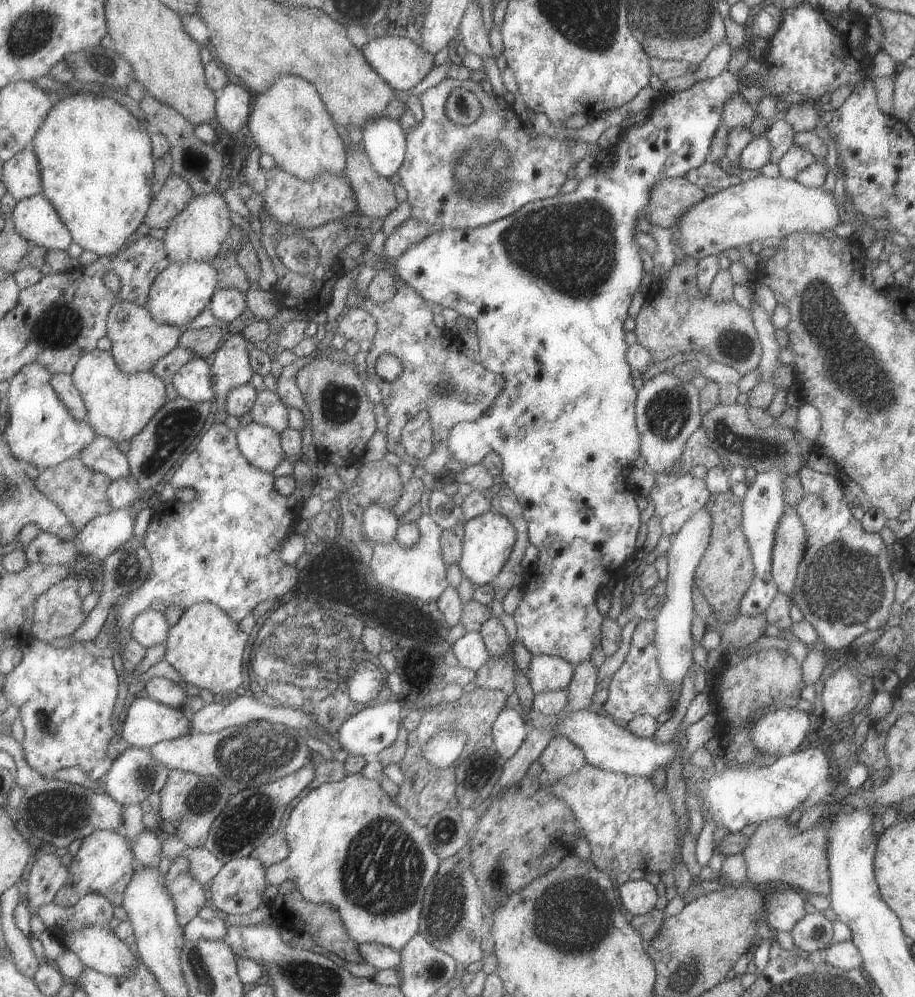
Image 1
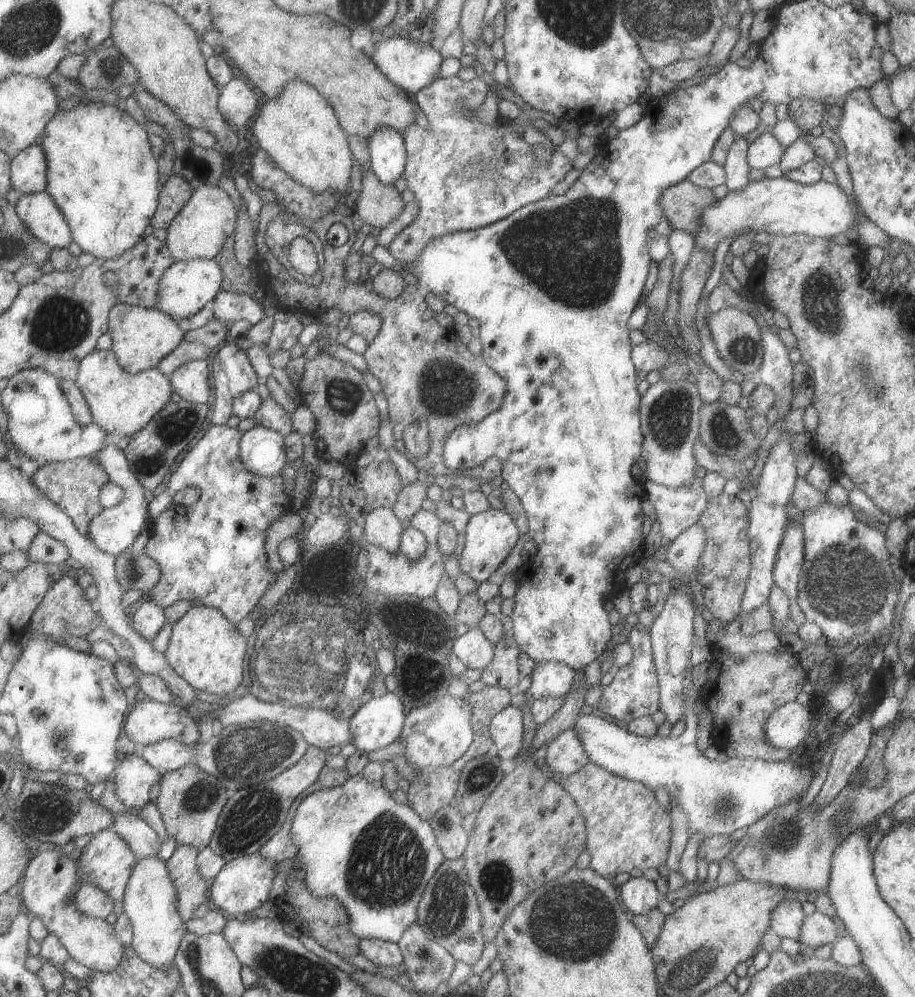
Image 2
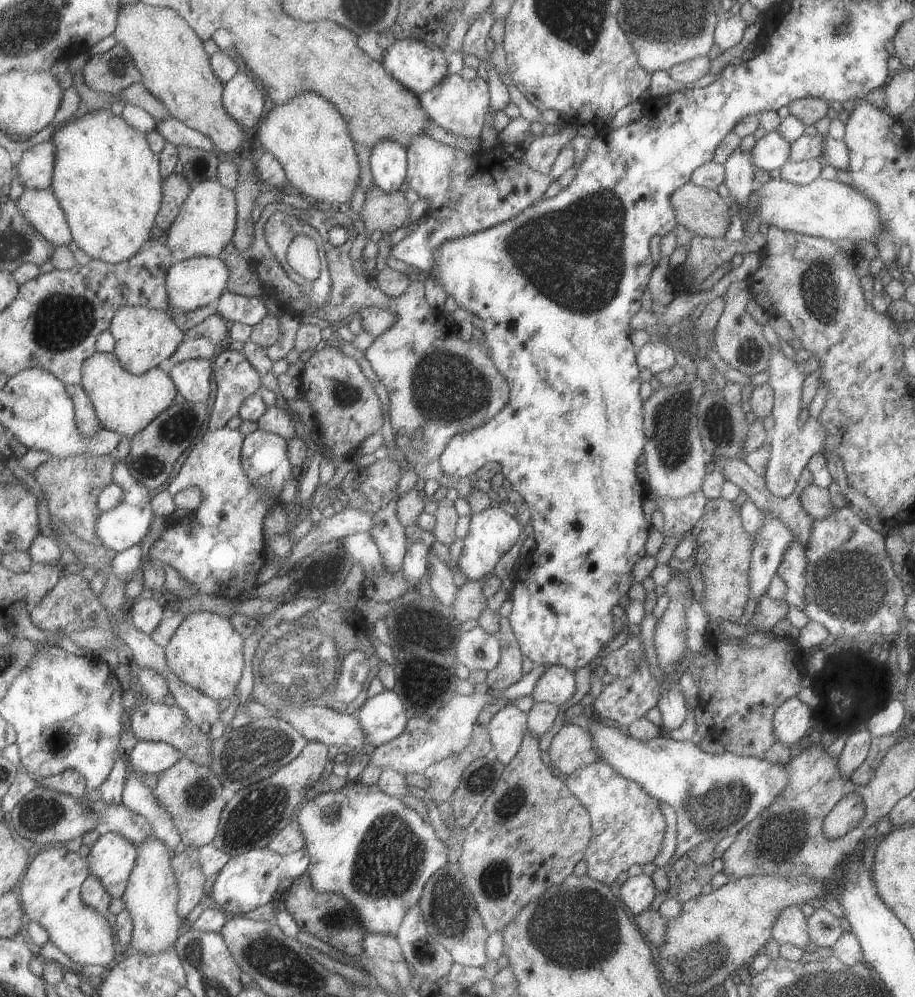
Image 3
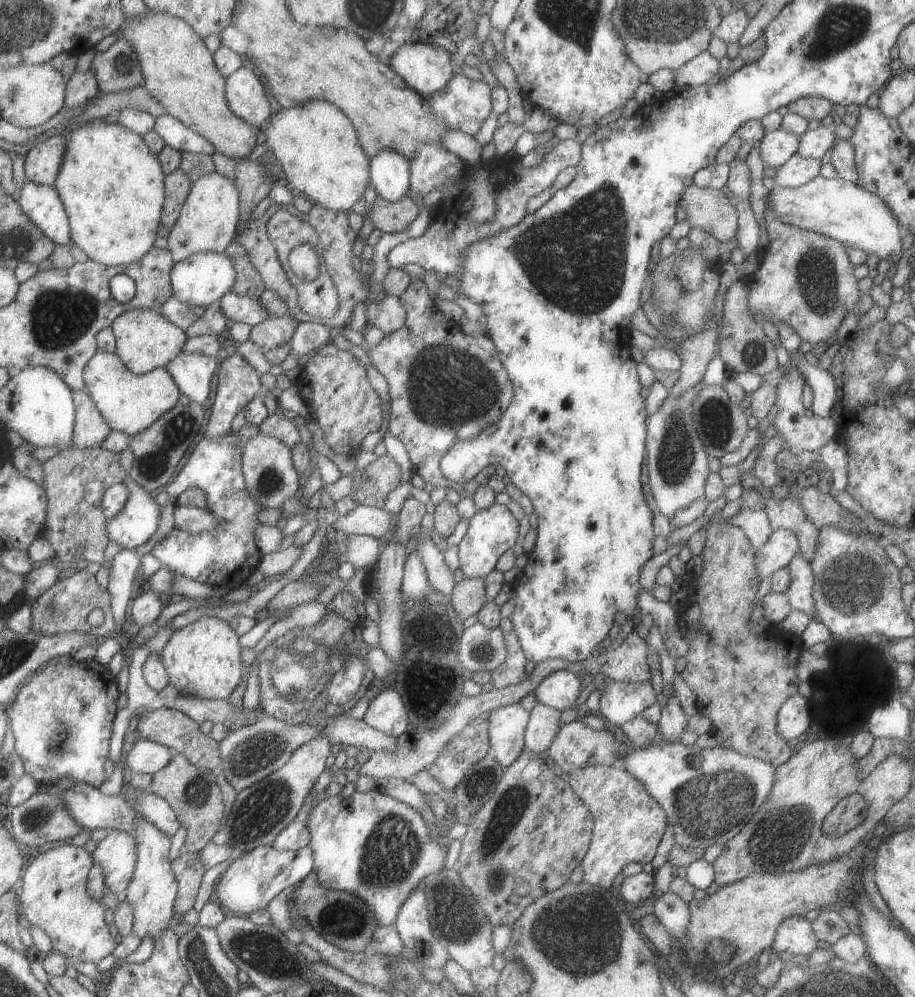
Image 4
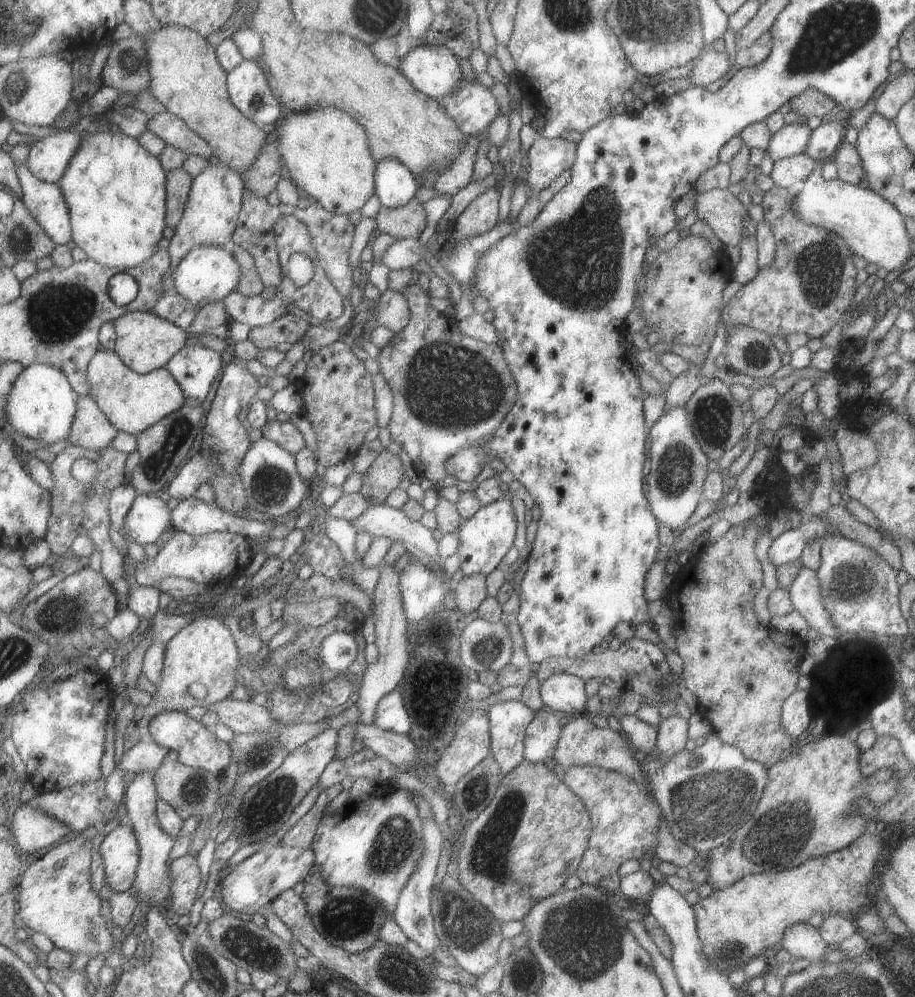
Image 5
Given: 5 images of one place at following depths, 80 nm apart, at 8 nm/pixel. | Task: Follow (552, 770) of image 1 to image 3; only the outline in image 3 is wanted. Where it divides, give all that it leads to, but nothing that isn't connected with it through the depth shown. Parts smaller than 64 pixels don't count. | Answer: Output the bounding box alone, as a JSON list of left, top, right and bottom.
[546,724,599,774]

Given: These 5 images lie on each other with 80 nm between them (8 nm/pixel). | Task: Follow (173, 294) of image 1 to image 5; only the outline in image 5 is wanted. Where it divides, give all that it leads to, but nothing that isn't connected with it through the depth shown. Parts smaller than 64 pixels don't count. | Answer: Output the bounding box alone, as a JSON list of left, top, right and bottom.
[173,244,242,308]

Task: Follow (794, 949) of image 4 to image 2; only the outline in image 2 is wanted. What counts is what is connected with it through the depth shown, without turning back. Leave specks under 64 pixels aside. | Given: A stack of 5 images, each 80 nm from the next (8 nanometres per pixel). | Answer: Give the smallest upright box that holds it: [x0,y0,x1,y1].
[769,895,805,941]

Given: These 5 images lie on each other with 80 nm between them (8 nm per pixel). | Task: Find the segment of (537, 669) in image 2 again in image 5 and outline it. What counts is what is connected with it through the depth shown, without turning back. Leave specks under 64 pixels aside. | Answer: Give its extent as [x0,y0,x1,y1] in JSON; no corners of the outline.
[539,673,586,716]

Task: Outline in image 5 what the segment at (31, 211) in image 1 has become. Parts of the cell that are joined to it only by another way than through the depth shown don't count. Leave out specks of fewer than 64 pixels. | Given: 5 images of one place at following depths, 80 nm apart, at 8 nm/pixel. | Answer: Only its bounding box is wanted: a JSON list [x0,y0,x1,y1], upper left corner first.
[17,162,74,245]

